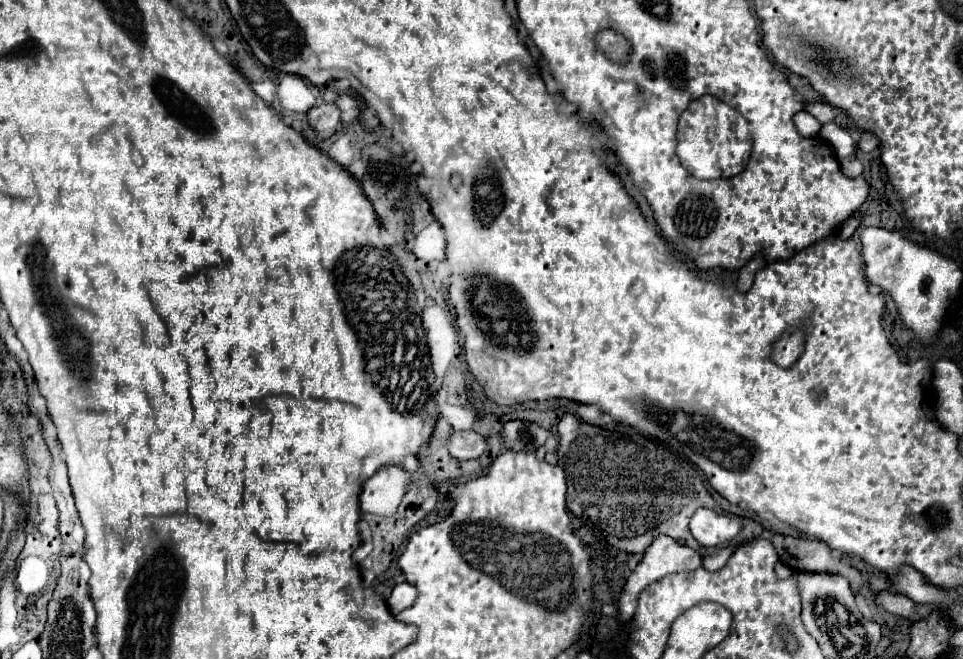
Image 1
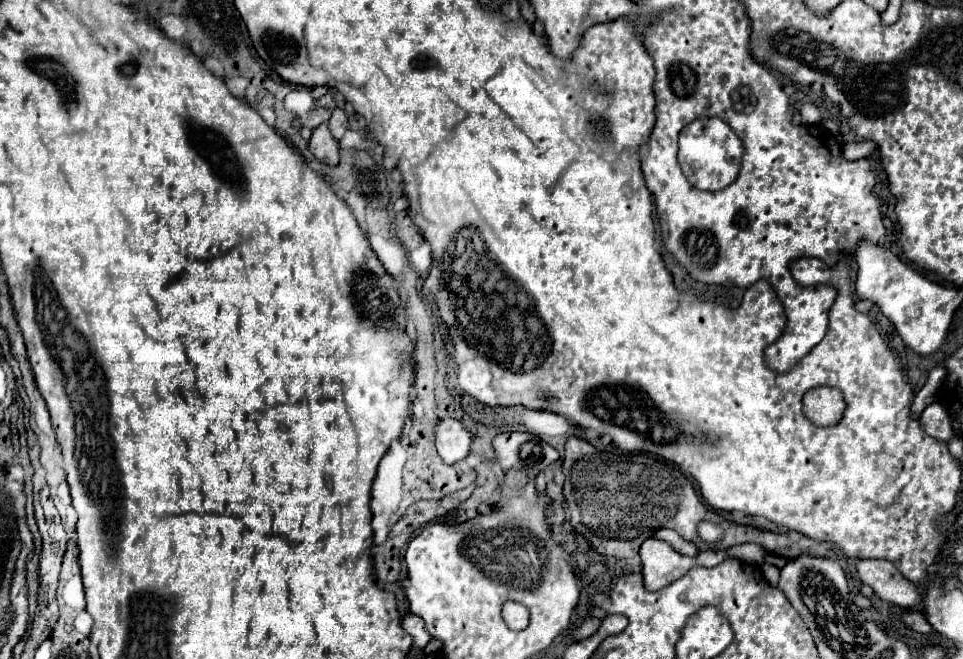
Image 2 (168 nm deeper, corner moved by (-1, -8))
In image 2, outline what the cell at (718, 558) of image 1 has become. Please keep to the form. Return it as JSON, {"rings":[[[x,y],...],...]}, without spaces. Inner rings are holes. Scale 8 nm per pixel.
{"rings":[[[739,544],[733,546],[729,552],[735,554],[735,558],[741,558],[743,562],[751,562],[751,564],[761,564],[765,550],[759,544]]]}

